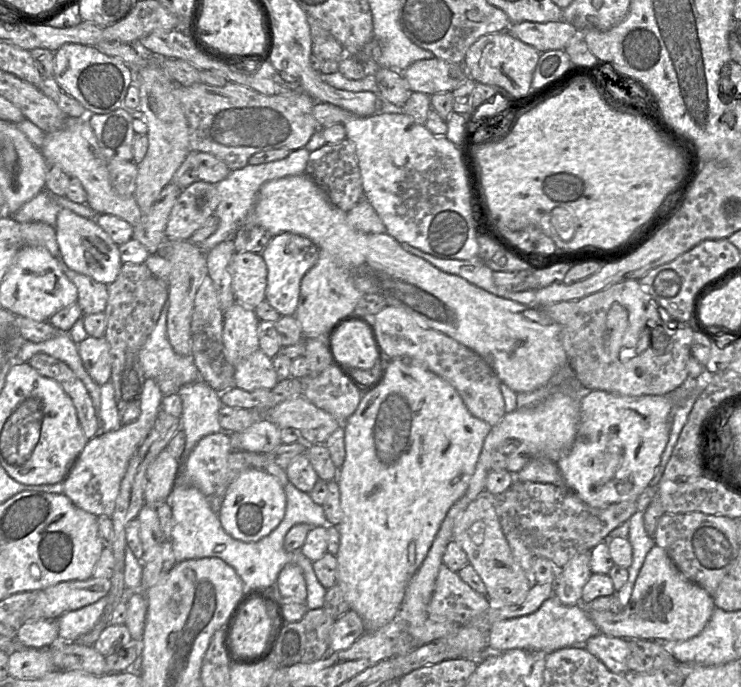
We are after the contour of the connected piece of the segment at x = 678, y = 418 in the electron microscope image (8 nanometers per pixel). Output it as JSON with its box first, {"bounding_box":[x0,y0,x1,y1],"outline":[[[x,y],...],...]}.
{"bounding_box":[650,372,706,487],"outline":[[[704,372],[698,378],[687,377],[686,380],[676,389],[668,394],[673,404],[673,423],[668,443],[661,455],[660,463],[656,468],[650,487],[656,487],[664,473],[666,465],[671,457],[679,435],[687,422],[689,413],[695,400],[706,387]]]}

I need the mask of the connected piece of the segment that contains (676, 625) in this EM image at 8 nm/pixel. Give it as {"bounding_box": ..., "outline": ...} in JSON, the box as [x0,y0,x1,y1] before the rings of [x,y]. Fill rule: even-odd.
{"bounding_box":[586,545,715,642],"outline":[[[655,545],[648,552],[630,600],[621,612],[591,608],[586,608],[586,611],[602,634],[623,639],[677,642],[700,634],[708,624],[715,607],[713,598],[684,576],[666,551]]]}

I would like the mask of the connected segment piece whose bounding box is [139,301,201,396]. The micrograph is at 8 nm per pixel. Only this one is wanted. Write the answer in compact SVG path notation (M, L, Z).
M166 301L139 354L146 379L154 379L163 396L178 393L183 385L201 380L192 355L176 354L169 343L166 327L168 307Z

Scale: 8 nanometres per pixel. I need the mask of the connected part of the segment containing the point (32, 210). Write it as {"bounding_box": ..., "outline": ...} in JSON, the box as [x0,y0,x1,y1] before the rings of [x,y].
{"bounding_box":[11,189,60,228],"outline":[[[44,189],[12,214],[11,217],[20,223],[43,222],[55,228],[57,214],[60,209],[54,196]]]}

